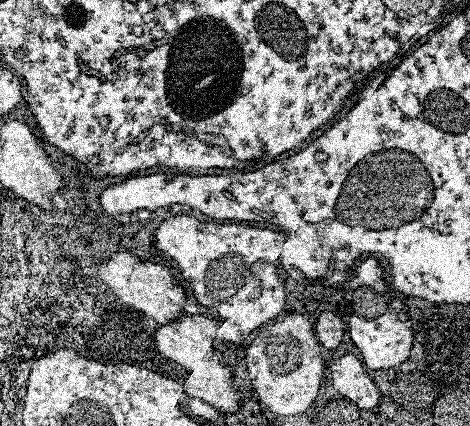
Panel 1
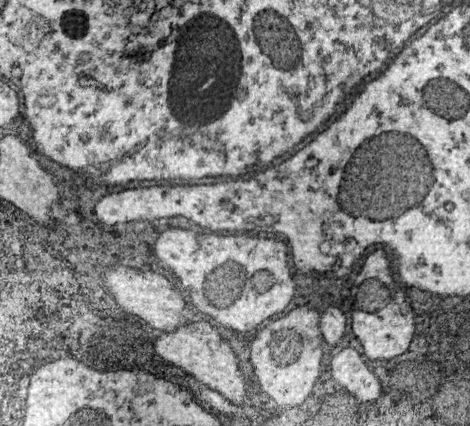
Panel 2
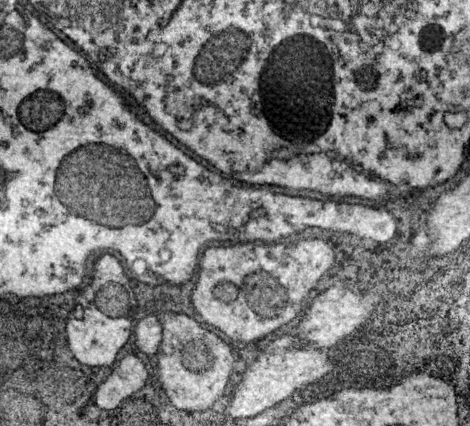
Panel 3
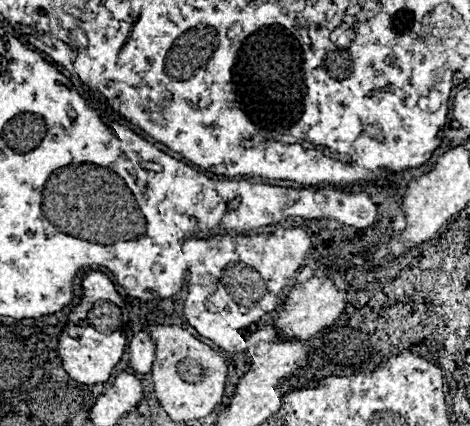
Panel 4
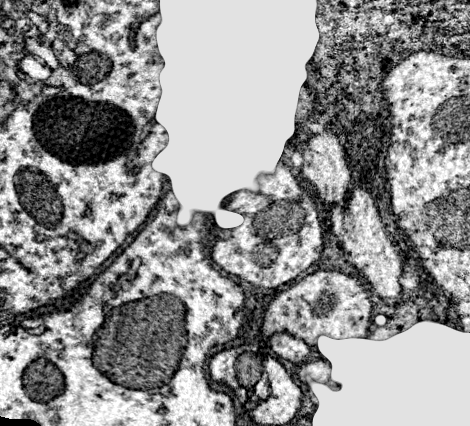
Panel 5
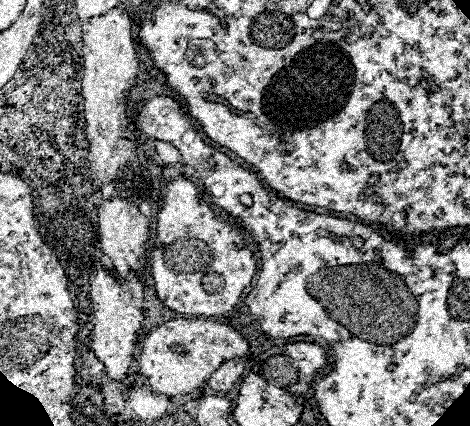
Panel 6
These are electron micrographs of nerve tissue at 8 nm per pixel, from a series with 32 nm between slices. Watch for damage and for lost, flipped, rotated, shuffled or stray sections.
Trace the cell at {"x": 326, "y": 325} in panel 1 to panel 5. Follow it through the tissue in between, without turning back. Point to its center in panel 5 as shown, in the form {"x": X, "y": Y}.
{"x": 295, "y": 349}

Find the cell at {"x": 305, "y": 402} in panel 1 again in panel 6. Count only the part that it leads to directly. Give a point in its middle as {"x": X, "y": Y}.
{"x": 177, "y": 356}

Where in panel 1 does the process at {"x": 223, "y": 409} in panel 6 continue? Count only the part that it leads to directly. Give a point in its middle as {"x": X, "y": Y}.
{"x": 347, "y": 377}

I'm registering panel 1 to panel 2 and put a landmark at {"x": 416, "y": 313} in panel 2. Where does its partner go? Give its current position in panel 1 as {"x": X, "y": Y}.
{"x": 415, "y": 322}

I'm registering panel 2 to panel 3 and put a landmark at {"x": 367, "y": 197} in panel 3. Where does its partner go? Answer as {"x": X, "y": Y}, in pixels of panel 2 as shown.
{"x": 123, "y": 180}

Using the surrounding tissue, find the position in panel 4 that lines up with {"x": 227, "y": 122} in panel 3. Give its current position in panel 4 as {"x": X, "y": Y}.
{"x": 201, "y": 115}

